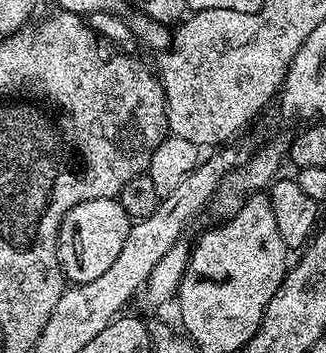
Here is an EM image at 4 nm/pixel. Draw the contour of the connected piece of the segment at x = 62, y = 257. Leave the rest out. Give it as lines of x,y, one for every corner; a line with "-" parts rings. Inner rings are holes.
118,198
81,201
73,205
59,226
57,253
64,280
72,284
84,283
107,272
109,265
117,261
117,253
121,253
125,237
129,237
132,222
125,209
121,209

